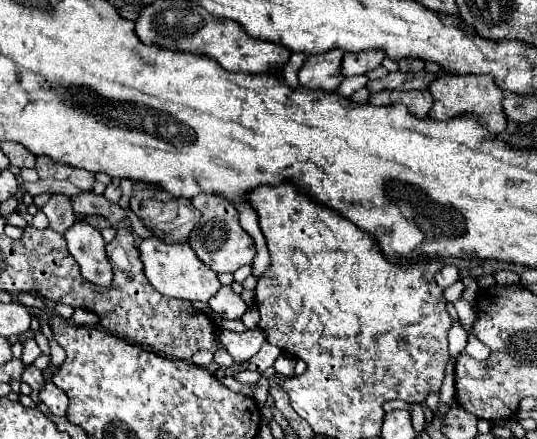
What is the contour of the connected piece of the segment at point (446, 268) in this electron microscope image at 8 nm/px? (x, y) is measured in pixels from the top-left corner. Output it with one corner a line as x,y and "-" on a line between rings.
443,265
443,269
437,271
437,275
435,275
435,281
437,281
443,289
449,287
449,285
453,285
457,279
459,279
459,271
457,271
455,265

